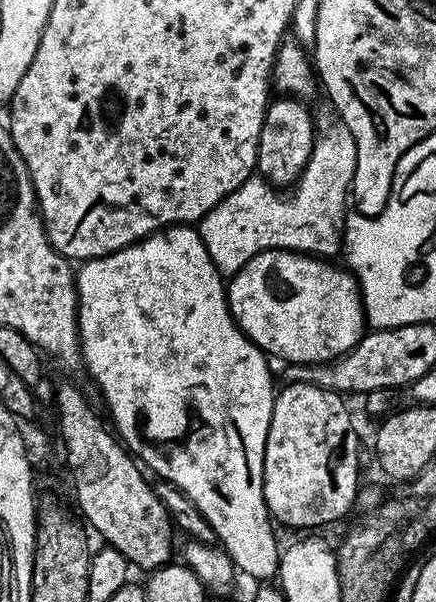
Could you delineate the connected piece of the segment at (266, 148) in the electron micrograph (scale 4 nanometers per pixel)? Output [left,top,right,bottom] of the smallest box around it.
[257,96,317,188]

